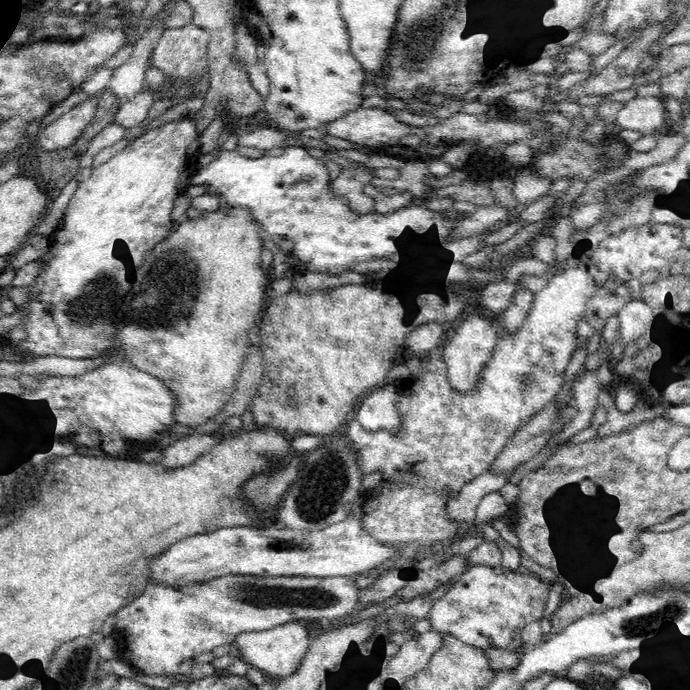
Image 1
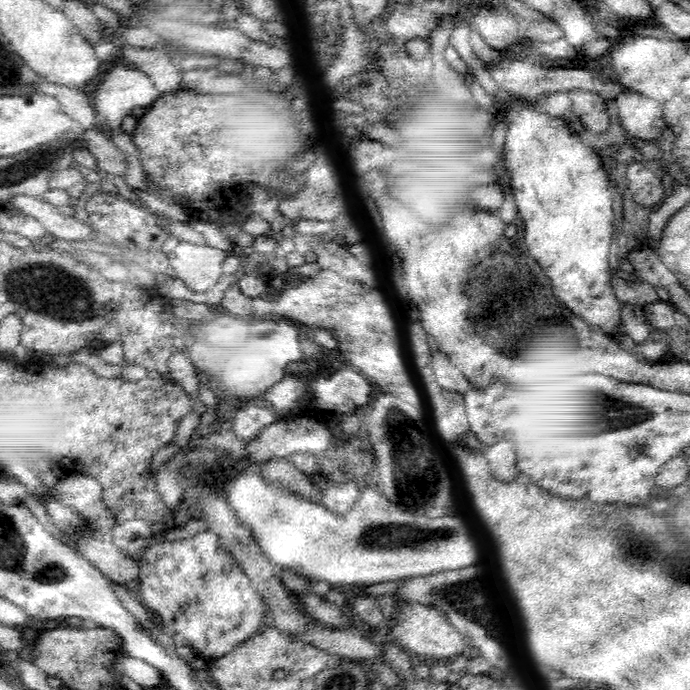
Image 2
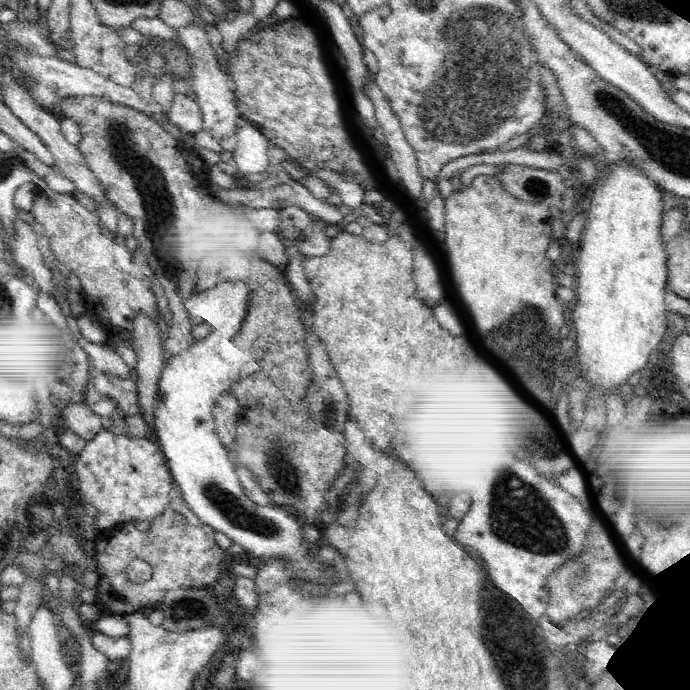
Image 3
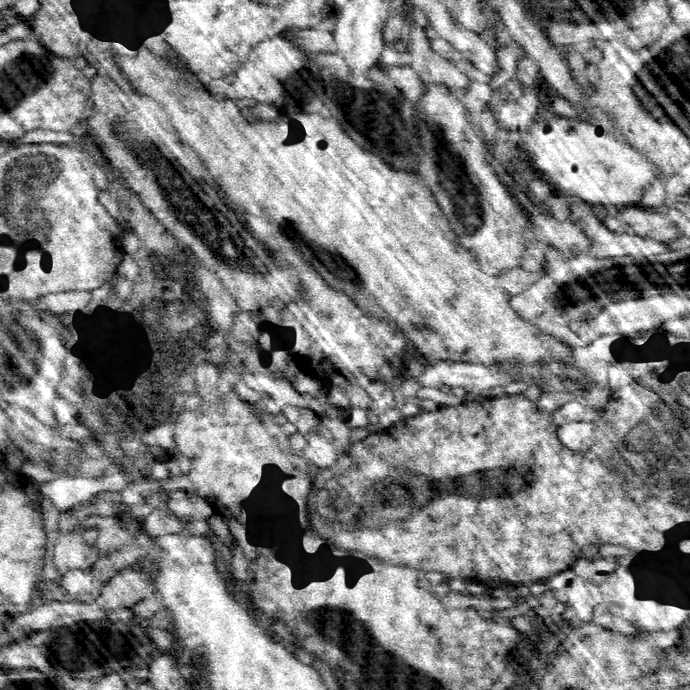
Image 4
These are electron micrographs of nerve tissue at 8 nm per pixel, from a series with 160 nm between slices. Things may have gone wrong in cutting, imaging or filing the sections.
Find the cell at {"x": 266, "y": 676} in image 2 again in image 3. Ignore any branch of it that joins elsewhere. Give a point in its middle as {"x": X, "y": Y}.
{"x": 181, "y": 547}

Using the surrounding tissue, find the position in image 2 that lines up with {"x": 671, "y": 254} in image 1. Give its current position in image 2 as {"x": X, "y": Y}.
{"x": 101, "y": 222}

